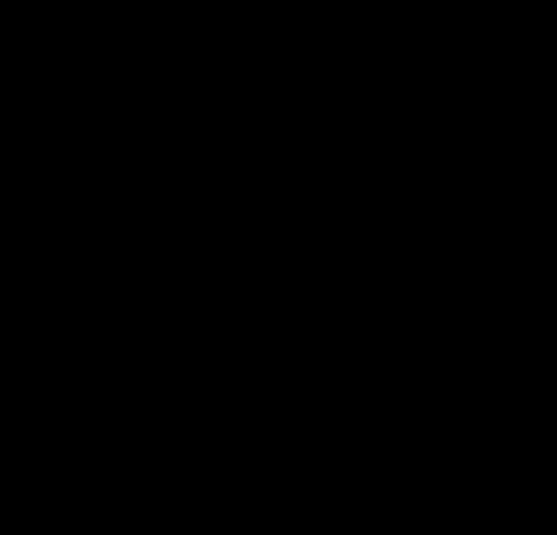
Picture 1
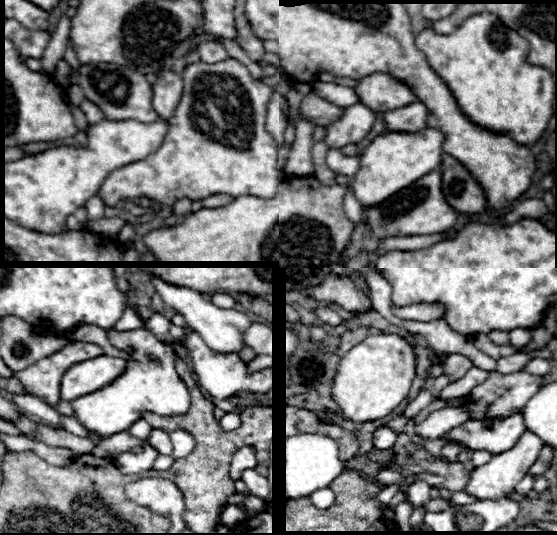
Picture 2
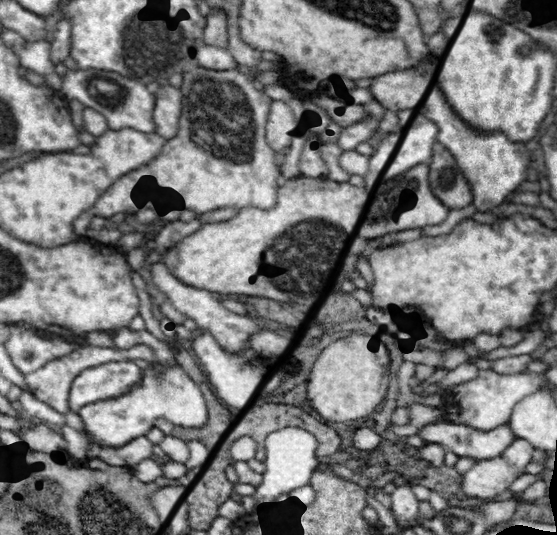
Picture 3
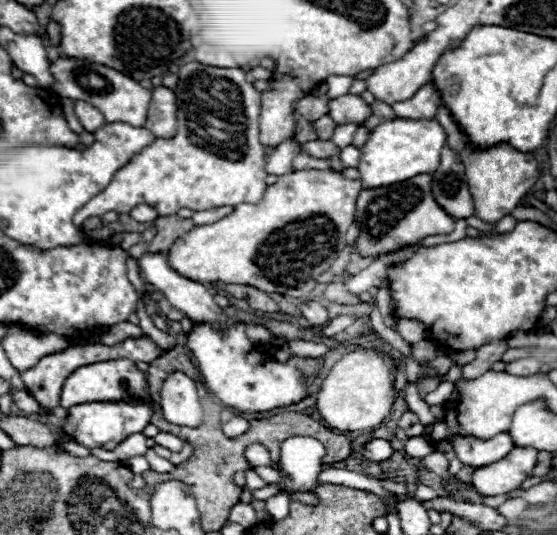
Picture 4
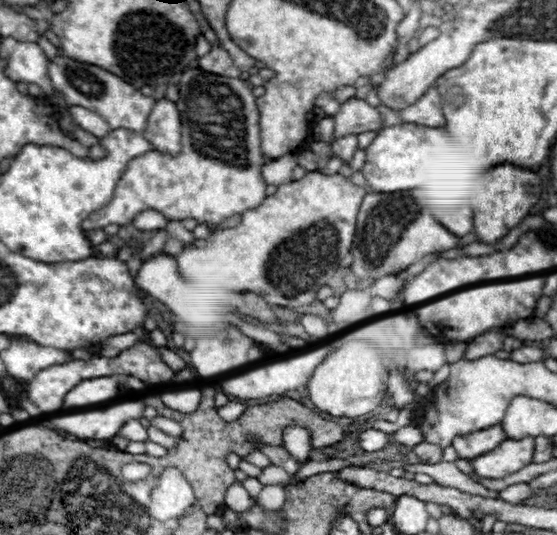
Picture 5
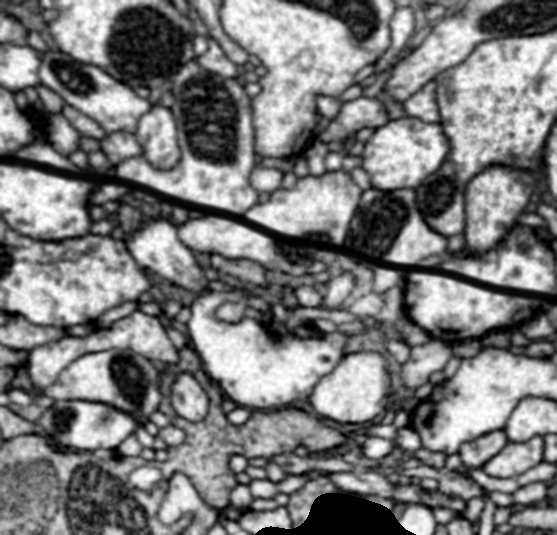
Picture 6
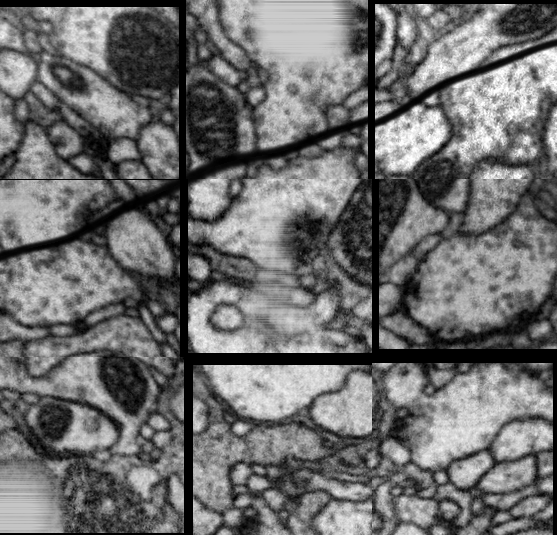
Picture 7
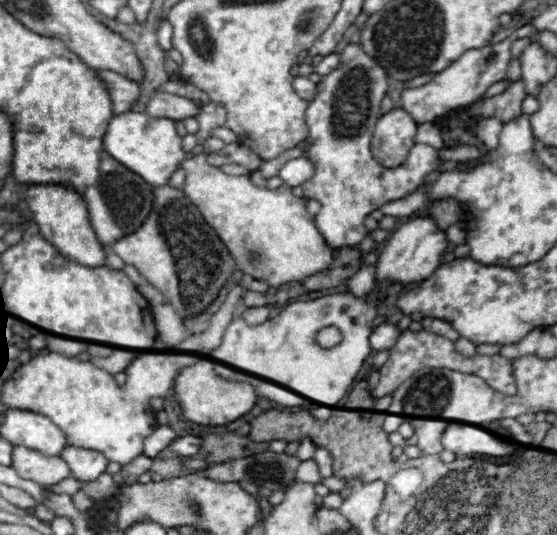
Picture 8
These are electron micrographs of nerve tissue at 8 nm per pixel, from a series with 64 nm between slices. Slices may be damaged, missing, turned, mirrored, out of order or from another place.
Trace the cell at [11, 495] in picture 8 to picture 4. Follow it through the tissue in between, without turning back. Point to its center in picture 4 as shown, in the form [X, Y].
[512, 509]

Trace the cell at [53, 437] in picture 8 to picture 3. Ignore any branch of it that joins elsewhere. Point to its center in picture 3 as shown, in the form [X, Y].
[537, 419]

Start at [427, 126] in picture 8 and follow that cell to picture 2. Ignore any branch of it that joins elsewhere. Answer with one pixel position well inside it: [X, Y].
[38, 192]

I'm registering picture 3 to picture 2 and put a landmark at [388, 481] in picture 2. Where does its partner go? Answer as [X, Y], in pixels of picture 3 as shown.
[371, 479]

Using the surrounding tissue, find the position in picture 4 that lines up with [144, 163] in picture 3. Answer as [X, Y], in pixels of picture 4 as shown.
[138, 159]

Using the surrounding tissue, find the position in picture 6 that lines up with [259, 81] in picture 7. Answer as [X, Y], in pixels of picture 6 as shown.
[256, 74]

